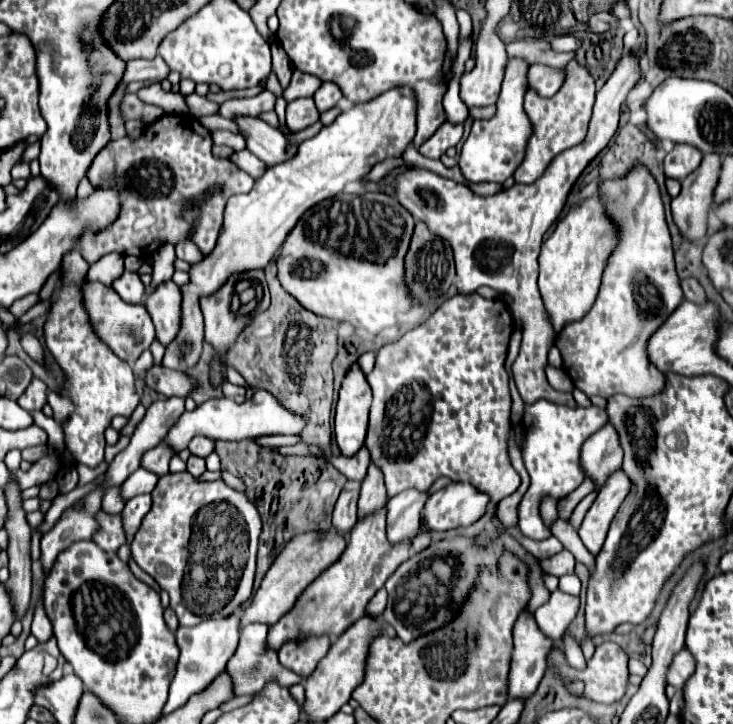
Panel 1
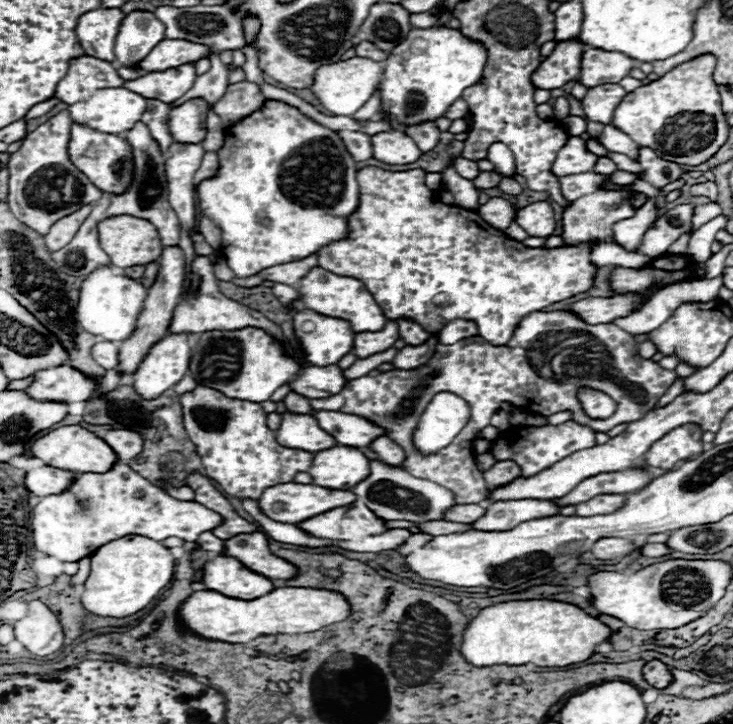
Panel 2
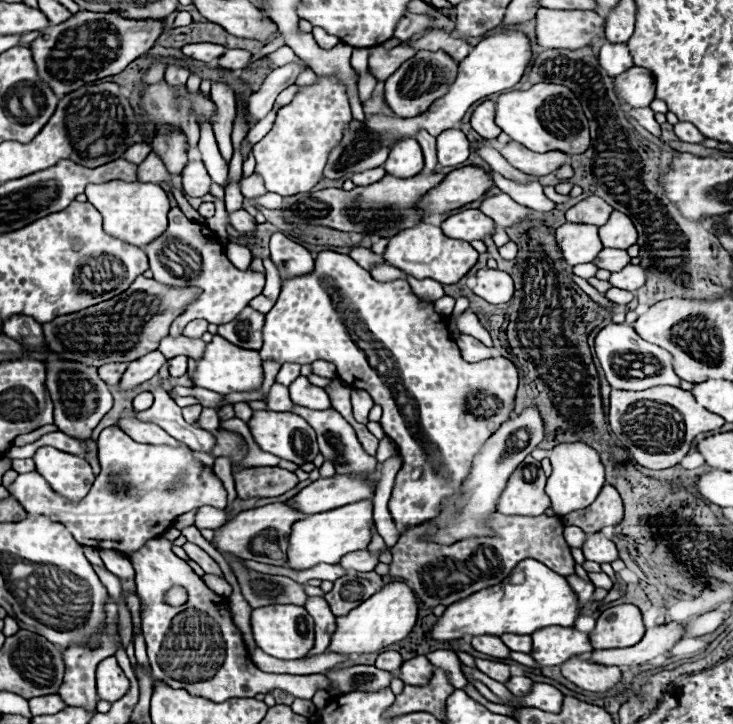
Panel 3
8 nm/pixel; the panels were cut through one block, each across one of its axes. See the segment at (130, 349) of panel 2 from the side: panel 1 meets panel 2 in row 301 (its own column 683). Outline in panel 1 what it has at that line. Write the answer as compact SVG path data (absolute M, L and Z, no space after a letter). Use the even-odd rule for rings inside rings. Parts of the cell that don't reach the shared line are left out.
M676 144L672 152L664 158L664 174L666 178L684 180L688 174L692 174L702 162L702 152L688 146L688 144Z

